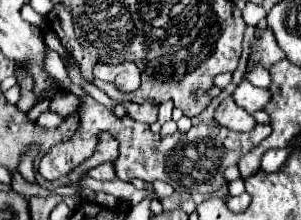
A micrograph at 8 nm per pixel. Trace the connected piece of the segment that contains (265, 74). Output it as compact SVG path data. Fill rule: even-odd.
M253 64L253 68L247 72L245 76L249 82L253 82L255 86L261 86L261 88L267 88L269 82L271 82L271 76L269 76L269 70L265 70L263 66L259 64Z

